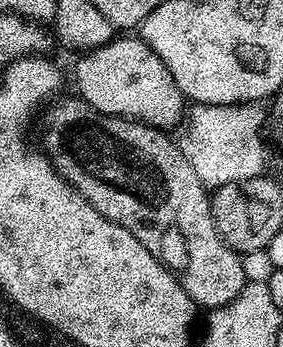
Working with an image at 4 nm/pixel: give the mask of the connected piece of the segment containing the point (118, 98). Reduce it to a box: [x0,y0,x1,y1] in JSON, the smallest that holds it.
[75,34,186,130]

